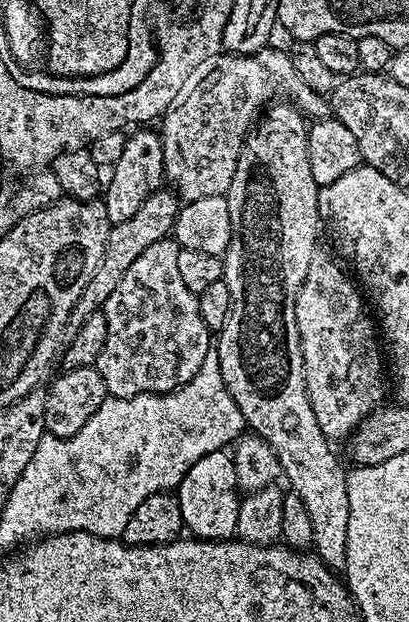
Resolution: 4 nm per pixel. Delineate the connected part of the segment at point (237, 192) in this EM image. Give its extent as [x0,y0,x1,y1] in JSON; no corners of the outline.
[215,104,347,572]

